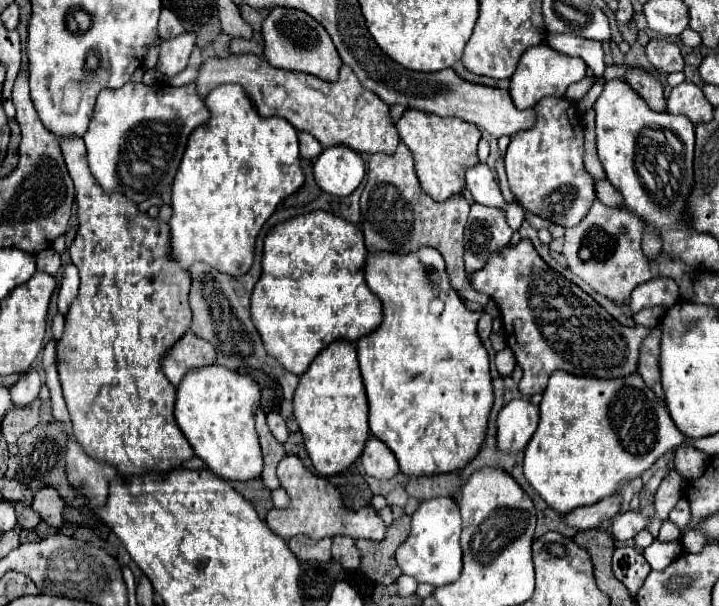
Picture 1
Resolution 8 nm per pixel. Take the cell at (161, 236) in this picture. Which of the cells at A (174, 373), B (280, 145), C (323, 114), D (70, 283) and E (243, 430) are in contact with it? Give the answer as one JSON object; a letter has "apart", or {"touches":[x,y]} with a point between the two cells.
{"A":{"touches":[164,357]},"B":{"touches":[171,251]},"C":"apart","D":{"touches":[78,285]},"E":{"touches":[179,425]}}

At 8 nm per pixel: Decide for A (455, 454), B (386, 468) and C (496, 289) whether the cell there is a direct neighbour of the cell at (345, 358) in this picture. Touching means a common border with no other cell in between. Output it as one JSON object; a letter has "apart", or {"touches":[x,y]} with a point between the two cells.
{"A":{"touches":[364,388]},"B":{"touches":[363,449]},"C":"apart"}

